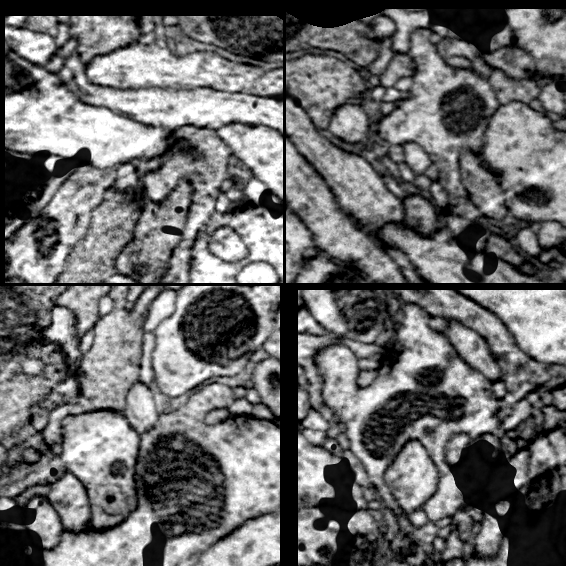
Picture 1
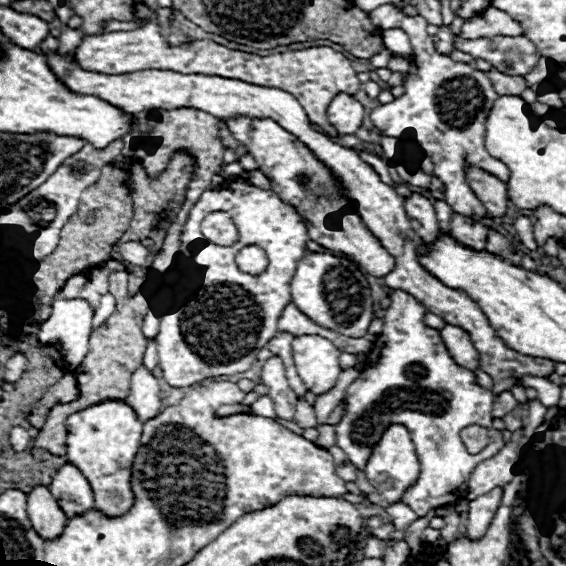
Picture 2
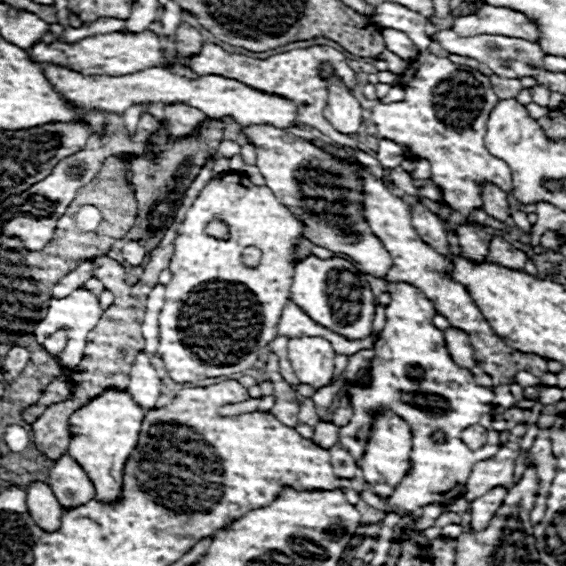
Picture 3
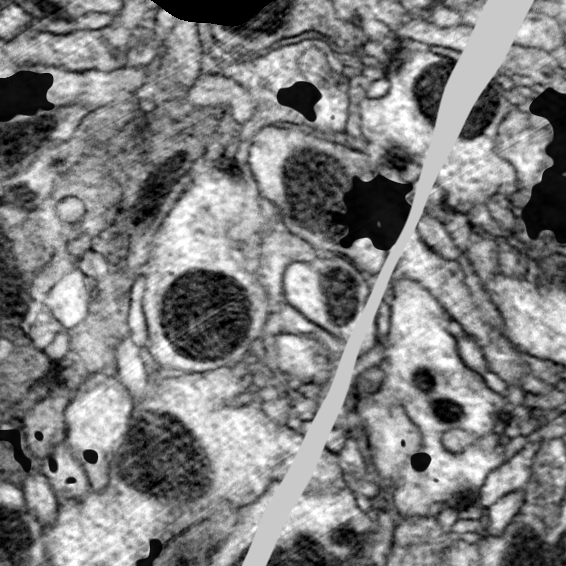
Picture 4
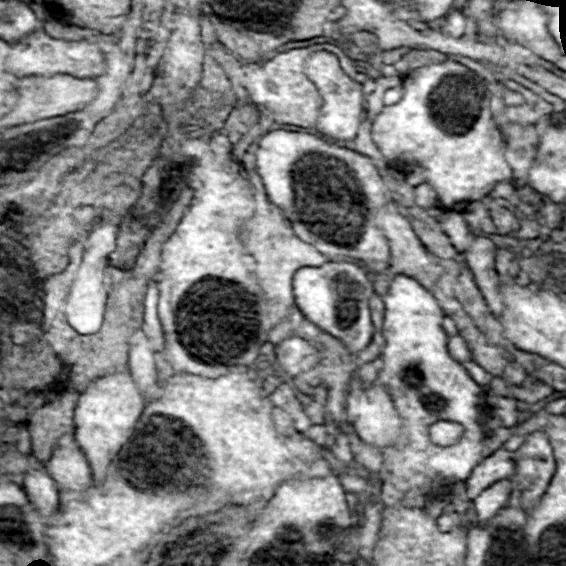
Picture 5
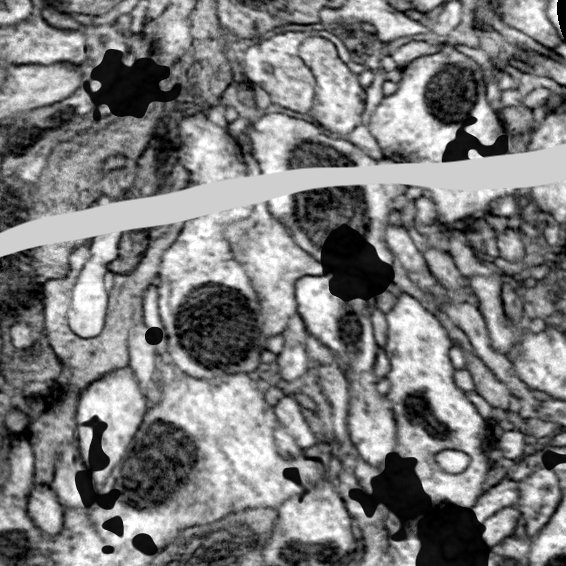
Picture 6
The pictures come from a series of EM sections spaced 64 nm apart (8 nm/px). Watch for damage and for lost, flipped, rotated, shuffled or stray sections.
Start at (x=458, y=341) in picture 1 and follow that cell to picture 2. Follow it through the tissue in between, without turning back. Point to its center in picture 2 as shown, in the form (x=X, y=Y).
(x=457, y=341)

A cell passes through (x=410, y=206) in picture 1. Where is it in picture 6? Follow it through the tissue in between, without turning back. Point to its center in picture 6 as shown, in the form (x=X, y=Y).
(x=442, y=265)

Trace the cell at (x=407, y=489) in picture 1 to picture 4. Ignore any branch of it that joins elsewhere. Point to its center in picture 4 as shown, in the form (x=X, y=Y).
(x=395, y=439)

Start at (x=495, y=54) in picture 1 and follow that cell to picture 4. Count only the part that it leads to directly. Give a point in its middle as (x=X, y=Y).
(x=529, y=67)

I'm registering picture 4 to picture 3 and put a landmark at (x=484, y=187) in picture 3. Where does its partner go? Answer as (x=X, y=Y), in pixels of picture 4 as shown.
(x=488, y=189)

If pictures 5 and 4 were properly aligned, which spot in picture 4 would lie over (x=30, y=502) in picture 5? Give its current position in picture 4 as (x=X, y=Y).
(x=28, y=501)

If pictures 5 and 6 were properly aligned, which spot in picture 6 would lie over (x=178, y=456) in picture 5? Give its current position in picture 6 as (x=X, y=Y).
(x=181, y=471)

